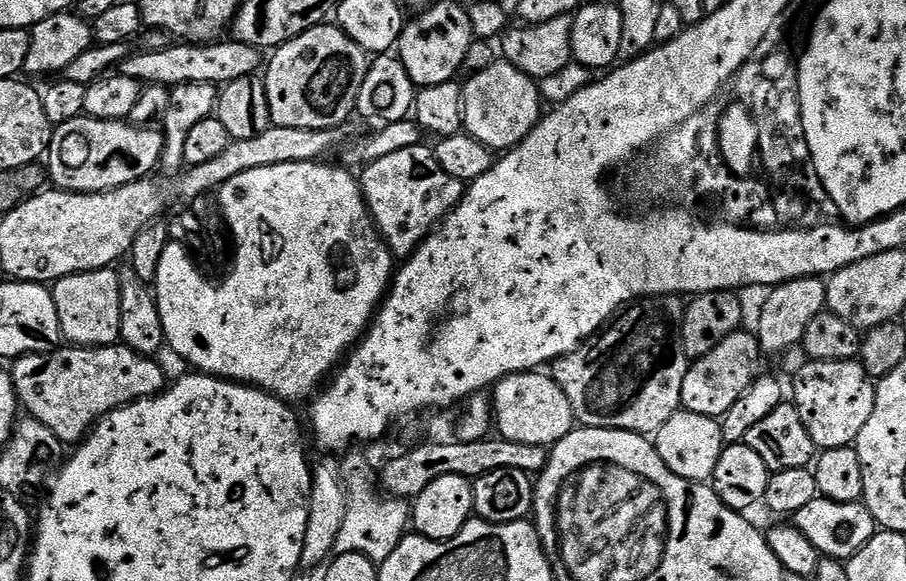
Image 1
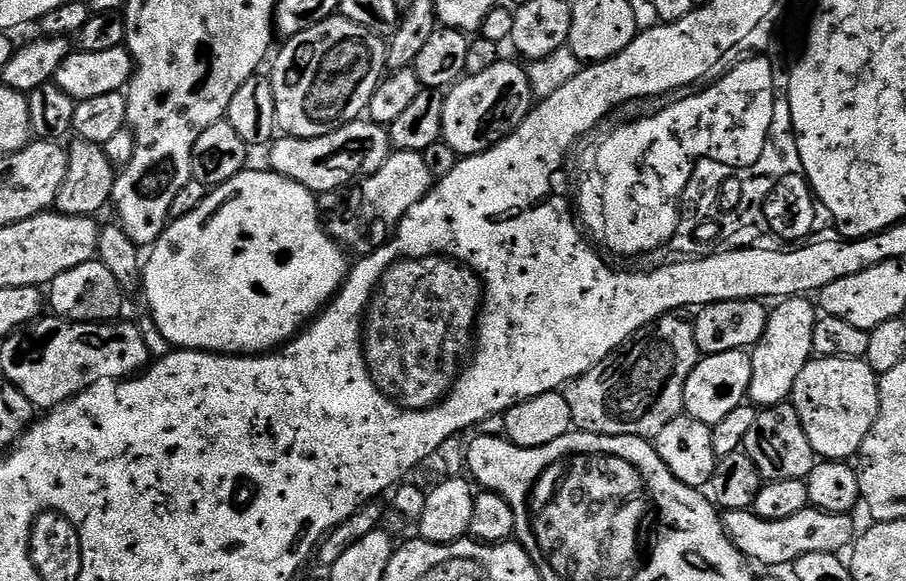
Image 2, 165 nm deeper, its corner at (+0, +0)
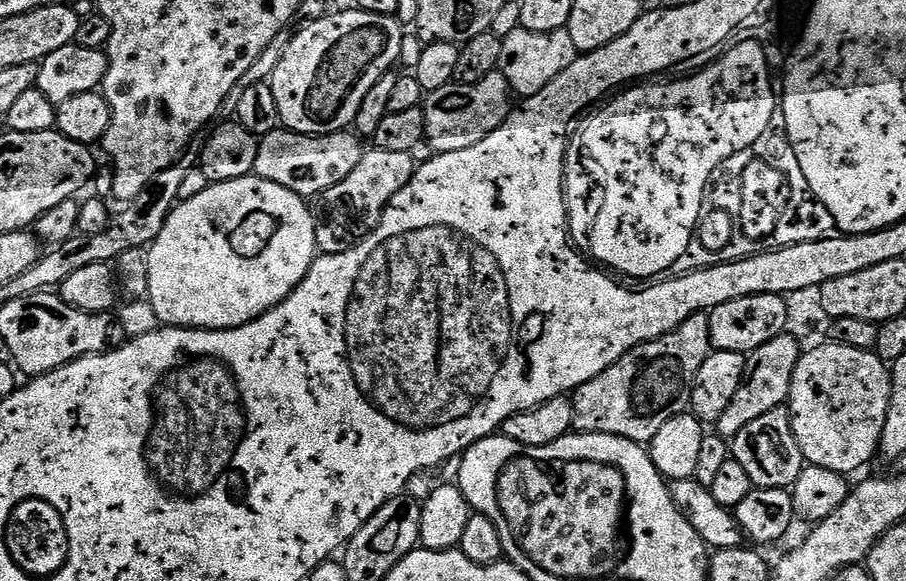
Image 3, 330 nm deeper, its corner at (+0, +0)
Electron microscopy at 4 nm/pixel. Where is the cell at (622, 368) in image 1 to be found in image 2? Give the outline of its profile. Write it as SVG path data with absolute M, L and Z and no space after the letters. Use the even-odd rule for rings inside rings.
M669 314L659 316L653 324L637 332L623 348L613 352L598 366L586 374L571 380L563 389L566 402L570 402L572 423L581 432L593 432L599 436L642 436L654 438L674 418L684 412L686 378L702 358L700 347L696 344L693 321L683 320L683 315Z

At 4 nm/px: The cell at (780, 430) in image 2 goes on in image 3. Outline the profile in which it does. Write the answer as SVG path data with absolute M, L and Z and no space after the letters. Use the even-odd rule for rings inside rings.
M781 406L770 410L770 414L762 414L758 422L750 422L750 426L734 438L734 458L750 474L756 488L791 489L806 467L804 449L792 429L791 411Z

